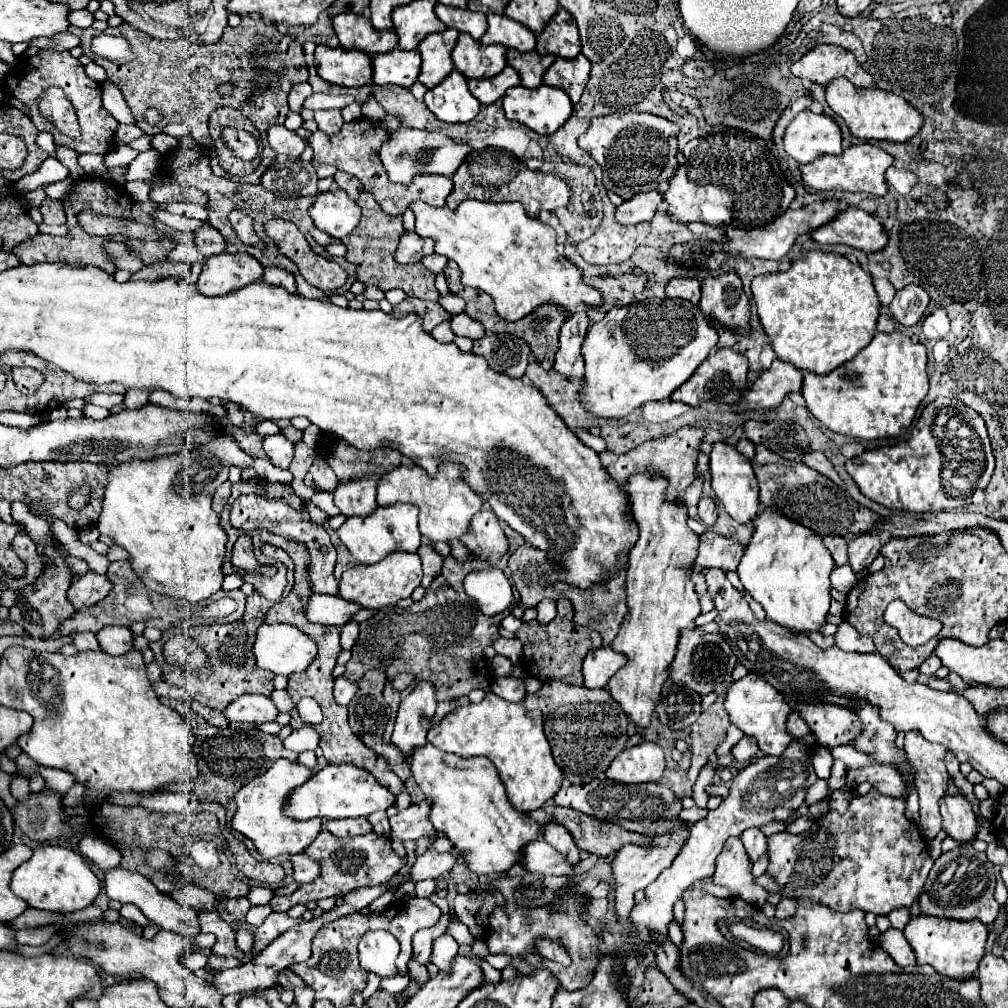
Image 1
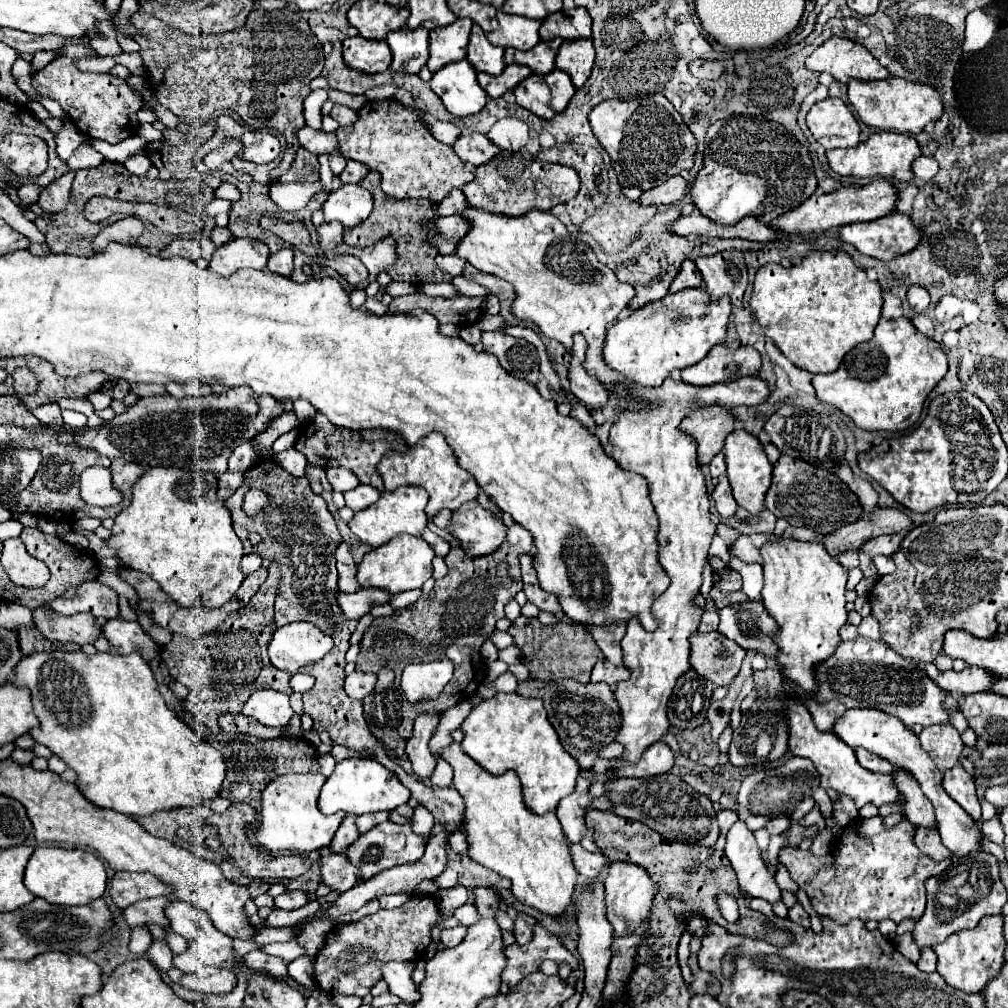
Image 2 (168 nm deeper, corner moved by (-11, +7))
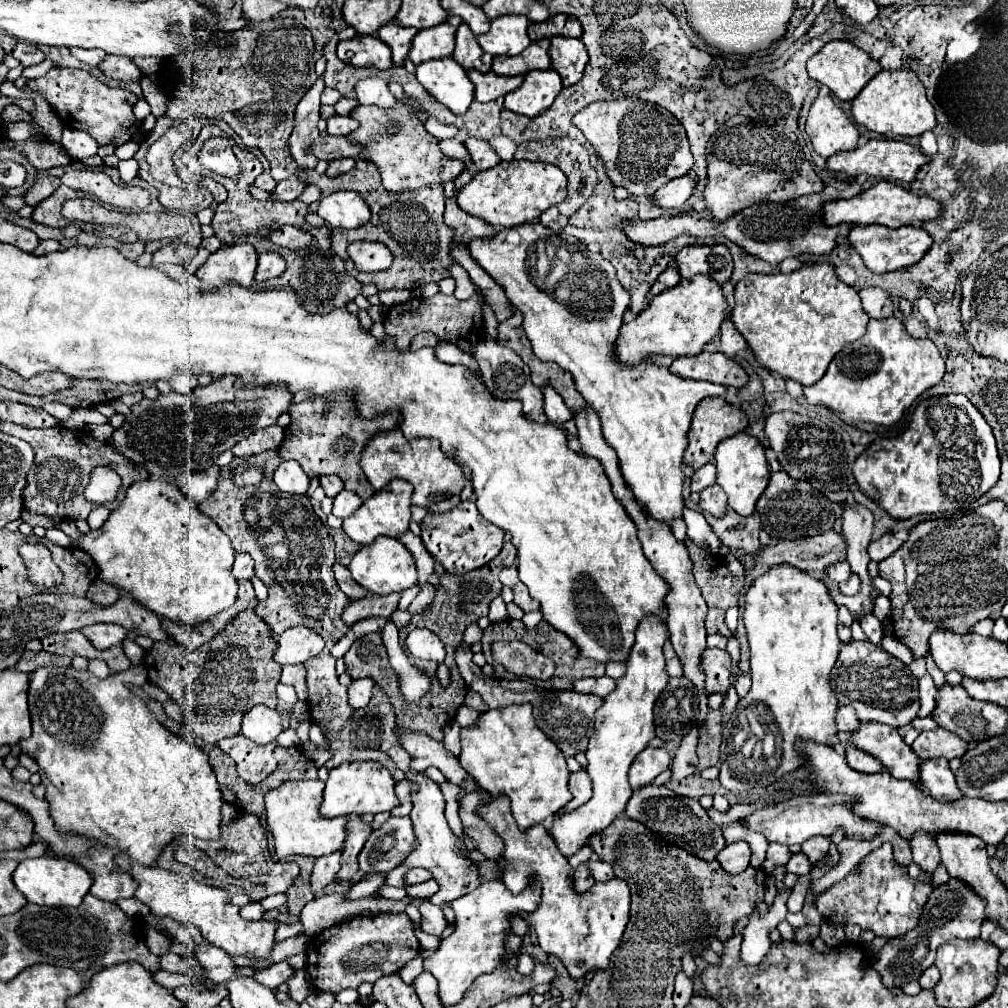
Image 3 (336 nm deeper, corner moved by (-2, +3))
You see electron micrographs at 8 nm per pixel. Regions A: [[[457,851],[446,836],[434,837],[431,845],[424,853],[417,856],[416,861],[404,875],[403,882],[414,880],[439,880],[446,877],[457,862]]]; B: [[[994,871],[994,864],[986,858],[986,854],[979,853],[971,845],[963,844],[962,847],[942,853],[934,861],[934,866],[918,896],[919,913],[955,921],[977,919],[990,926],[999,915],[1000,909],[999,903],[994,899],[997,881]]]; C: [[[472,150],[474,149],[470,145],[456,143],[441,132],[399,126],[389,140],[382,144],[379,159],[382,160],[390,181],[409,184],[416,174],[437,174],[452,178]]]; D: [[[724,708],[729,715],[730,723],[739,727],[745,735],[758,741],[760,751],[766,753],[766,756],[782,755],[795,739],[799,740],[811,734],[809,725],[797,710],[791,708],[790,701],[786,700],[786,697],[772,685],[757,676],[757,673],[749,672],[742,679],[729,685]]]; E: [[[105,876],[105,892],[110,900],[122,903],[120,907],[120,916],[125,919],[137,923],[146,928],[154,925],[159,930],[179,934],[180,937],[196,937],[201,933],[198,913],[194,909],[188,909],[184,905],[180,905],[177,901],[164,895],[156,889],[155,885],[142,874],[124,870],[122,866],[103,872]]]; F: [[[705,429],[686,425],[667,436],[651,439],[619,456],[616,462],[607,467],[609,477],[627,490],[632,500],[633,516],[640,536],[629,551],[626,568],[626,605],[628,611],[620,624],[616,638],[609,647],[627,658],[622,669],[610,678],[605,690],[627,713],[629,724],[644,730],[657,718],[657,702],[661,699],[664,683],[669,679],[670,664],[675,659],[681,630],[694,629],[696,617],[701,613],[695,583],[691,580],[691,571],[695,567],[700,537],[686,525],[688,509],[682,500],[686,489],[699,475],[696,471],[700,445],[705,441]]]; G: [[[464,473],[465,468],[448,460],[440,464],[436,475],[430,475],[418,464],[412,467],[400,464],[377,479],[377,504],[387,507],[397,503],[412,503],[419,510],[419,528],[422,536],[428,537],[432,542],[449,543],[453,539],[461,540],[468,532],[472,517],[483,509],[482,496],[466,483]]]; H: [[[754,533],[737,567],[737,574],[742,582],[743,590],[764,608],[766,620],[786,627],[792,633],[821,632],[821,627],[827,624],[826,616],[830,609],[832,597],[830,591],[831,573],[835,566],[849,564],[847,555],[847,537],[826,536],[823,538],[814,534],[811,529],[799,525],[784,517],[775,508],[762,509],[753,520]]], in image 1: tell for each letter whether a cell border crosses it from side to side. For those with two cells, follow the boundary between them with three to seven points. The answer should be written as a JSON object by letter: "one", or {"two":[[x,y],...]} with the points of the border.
{"A":{"two":[[429,848],[440,852],[450,851],[456,855]]},"B":"one","C":"one","D":{"two":[[792,709],[787,717],[786,726],[787,730],[796,738]]},"E":{"two":[[122,904],[127,902],[133,903],[150,924]]},"F":{"two":[[625,486],[627,478],[633,472],[659,473],[667,480],[666,494],[681,499]]},"G":"one","H":{"two":[[822,538],[822,544],[827,549],[835,565]]}}

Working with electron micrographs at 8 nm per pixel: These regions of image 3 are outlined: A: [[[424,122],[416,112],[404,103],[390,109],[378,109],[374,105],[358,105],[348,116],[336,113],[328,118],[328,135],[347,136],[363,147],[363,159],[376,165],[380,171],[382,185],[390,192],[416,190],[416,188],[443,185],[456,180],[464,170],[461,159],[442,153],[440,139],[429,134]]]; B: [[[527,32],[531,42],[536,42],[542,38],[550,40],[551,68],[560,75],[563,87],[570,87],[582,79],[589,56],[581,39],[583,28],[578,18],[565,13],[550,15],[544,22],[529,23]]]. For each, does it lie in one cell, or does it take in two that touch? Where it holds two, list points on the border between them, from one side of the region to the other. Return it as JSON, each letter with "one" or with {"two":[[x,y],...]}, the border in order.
{"A":{"two":[[348,115],[358,122],[358,126],[349,136]]},"B":{"two":[[549,39],[557,35],[580,39]]}}

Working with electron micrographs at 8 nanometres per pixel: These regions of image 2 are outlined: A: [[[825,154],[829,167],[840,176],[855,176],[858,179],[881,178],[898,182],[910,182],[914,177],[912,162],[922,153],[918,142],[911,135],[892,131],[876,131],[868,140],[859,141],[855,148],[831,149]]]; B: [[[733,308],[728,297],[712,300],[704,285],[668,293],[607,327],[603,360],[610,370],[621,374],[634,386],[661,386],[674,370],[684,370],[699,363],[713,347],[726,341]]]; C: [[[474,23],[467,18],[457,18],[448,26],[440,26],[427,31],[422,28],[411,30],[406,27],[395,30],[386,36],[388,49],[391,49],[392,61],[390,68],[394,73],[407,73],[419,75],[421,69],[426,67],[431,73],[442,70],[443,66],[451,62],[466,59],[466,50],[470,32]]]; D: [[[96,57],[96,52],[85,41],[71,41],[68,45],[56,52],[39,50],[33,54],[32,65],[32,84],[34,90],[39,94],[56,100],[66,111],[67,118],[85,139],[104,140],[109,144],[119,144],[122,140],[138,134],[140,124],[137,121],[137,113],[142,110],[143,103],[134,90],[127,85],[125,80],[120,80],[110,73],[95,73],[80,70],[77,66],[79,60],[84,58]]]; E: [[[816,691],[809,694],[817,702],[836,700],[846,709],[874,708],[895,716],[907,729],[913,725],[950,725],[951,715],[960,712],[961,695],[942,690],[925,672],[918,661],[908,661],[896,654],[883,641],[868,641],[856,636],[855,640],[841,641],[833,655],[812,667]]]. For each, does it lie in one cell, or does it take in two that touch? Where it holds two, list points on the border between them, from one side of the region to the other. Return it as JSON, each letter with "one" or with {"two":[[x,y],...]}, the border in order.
{"A":"one","B":"one","C":{"two":[[430,31],[428,36],[429,53],[426,66]]},"D":{"two":[[57,53],[50,61],[32,73]]},"E":"one"}

